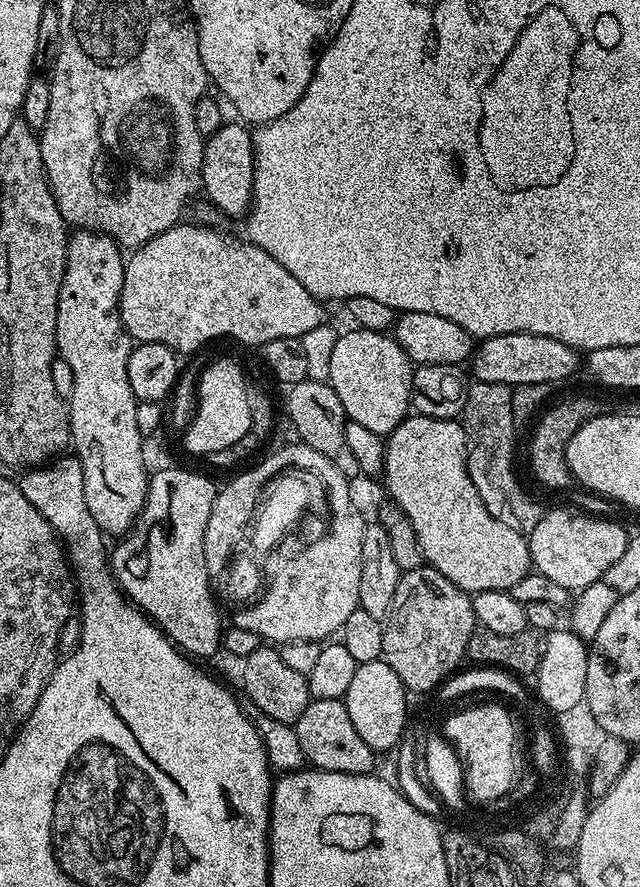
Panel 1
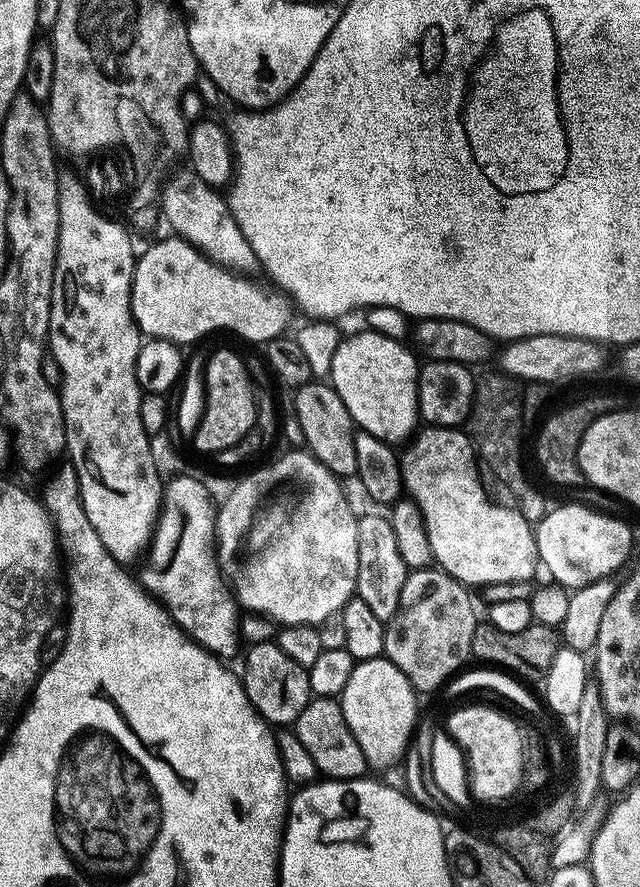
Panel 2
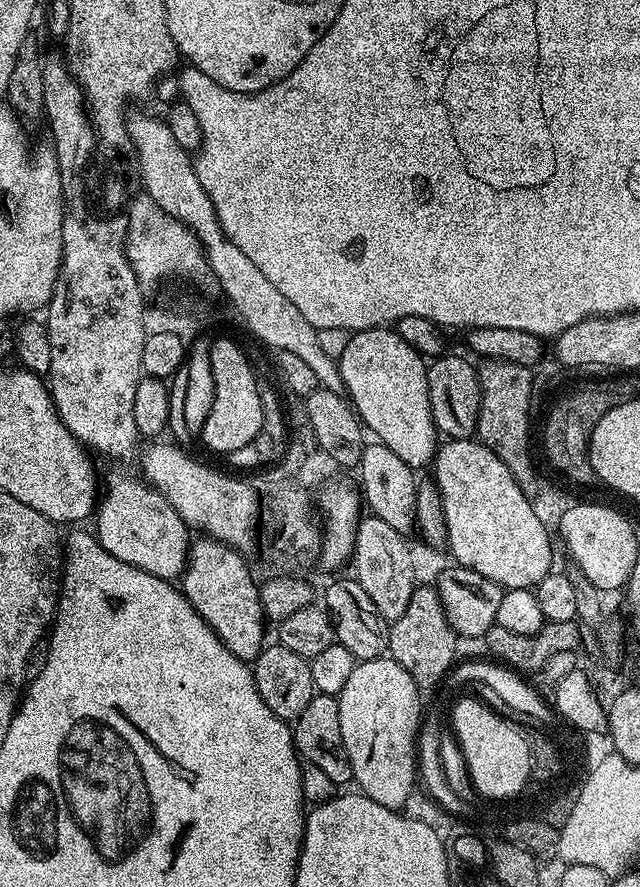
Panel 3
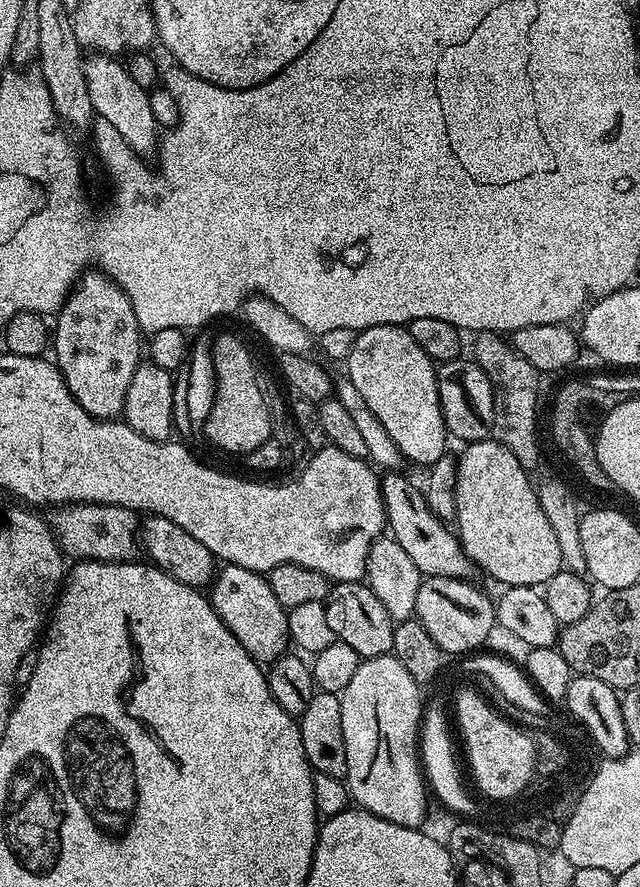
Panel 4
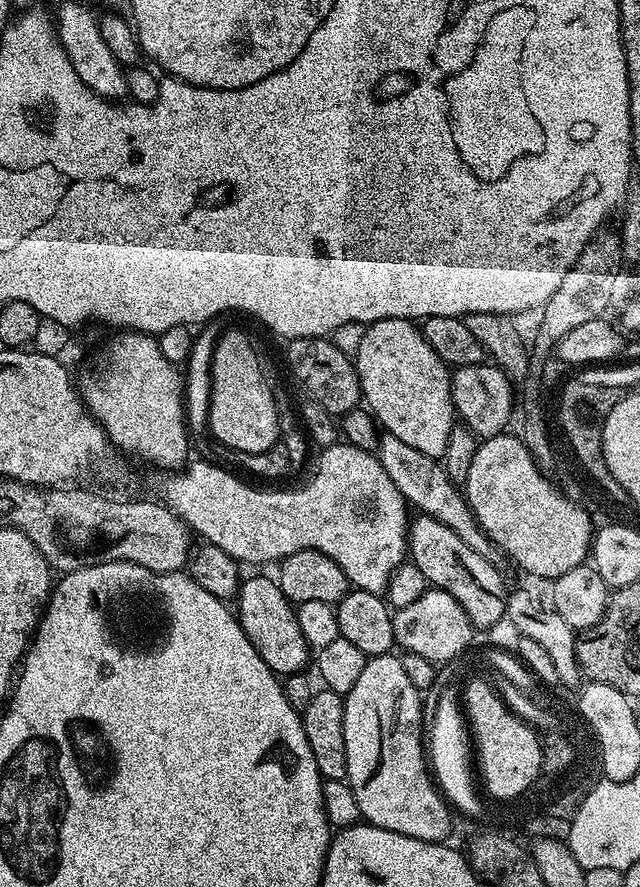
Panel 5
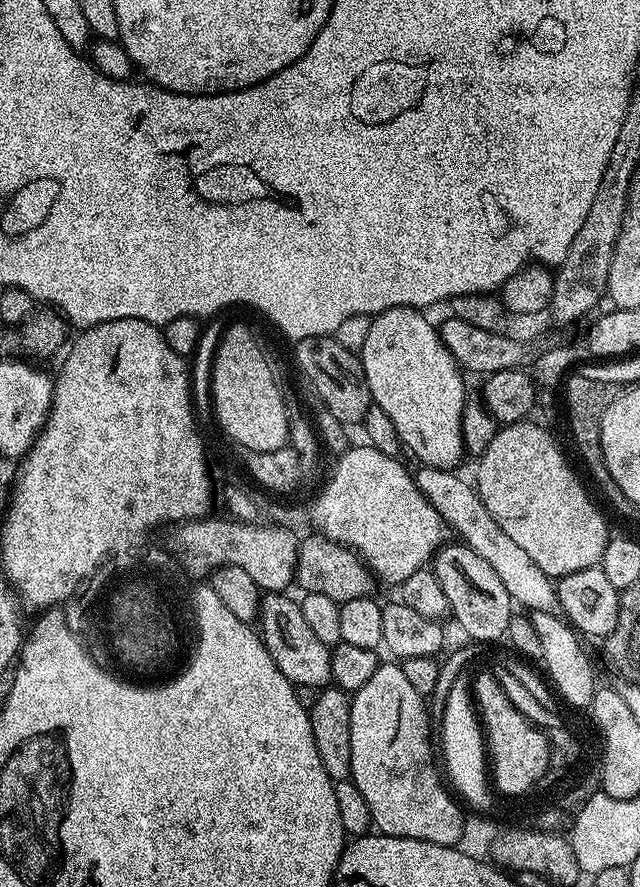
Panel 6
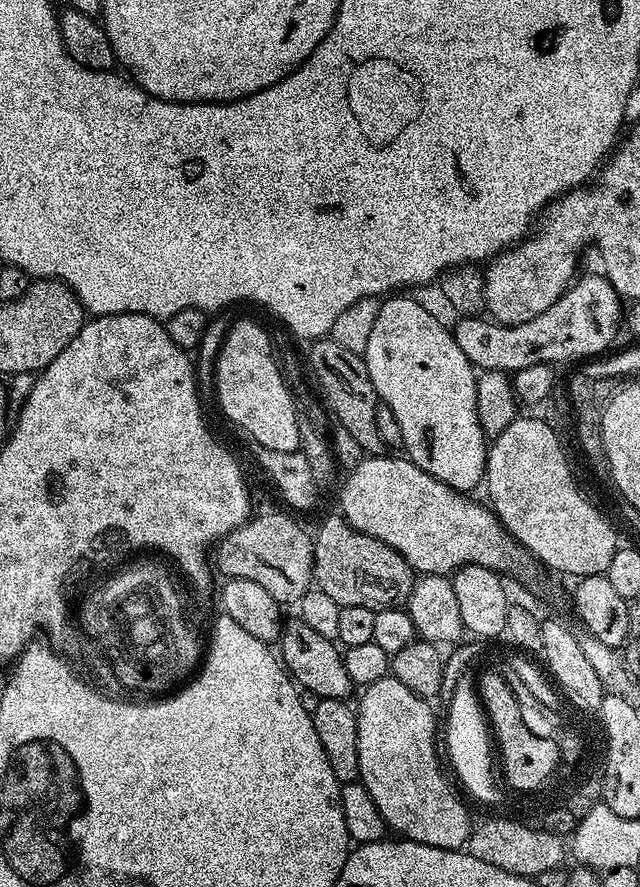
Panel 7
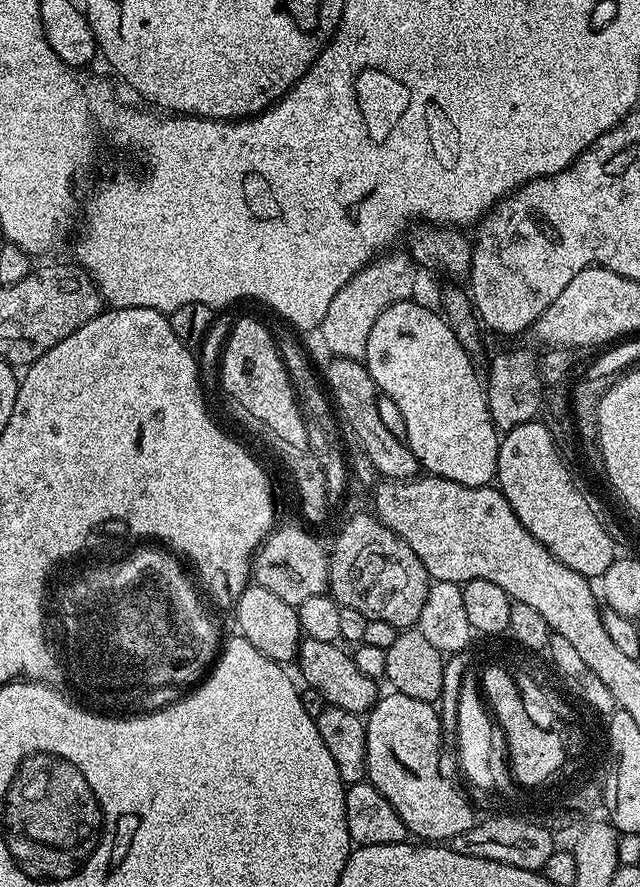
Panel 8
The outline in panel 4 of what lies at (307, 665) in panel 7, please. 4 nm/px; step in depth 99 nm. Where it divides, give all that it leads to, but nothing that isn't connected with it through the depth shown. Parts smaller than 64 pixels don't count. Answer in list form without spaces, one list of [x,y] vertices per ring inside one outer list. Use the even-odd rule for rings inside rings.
[[[225,563],[211,581],[210,599],[218,618],[222,618],[230,634],[238,638],[242,650],[246,650],[246,654],[250,654],[257,664],[268,666],[285,655],[287,648],[284,647],[290,644],[288,614],[282,602],[274,598],[267,575],[246,570],[237,564]]]

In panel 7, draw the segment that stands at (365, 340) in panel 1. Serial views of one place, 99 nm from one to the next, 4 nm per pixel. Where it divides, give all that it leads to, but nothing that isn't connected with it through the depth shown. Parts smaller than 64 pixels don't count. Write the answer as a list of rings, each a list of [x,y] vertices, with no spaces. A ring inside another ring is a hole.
[[[396,294],[388,299],[385,299],[381,303],[378,310],[378,318],[374,318],[374,330],[370,330],[370,342],[366,342],[366,350],[362,354],[364,365],[370,374],[370,382],[376,387],[377,397],[379,397],[383,404],[390,406],[394,418],[398,418],[398,426],[402,426],[403,451],[406,453],[407,459],[415,462],[422,470],[426,470],[426,474],[430,474],[434,478],[443,481],[446,486],[450,486],[455,492],[471,493],[473,491],[471,488],[481,487],[484,478],[484,467],[488,461],[489,449],[486,437],[479,424],[478,410],[475,406],[477,369],[473,368],[472,364],[466,358],[466,354],[462,354],[462,346],[458,346],[455,335],[449,329],[448,332],[444,329],[443,322],[430,309],[423,308],[416,300],[411,300],[408,294]]]

